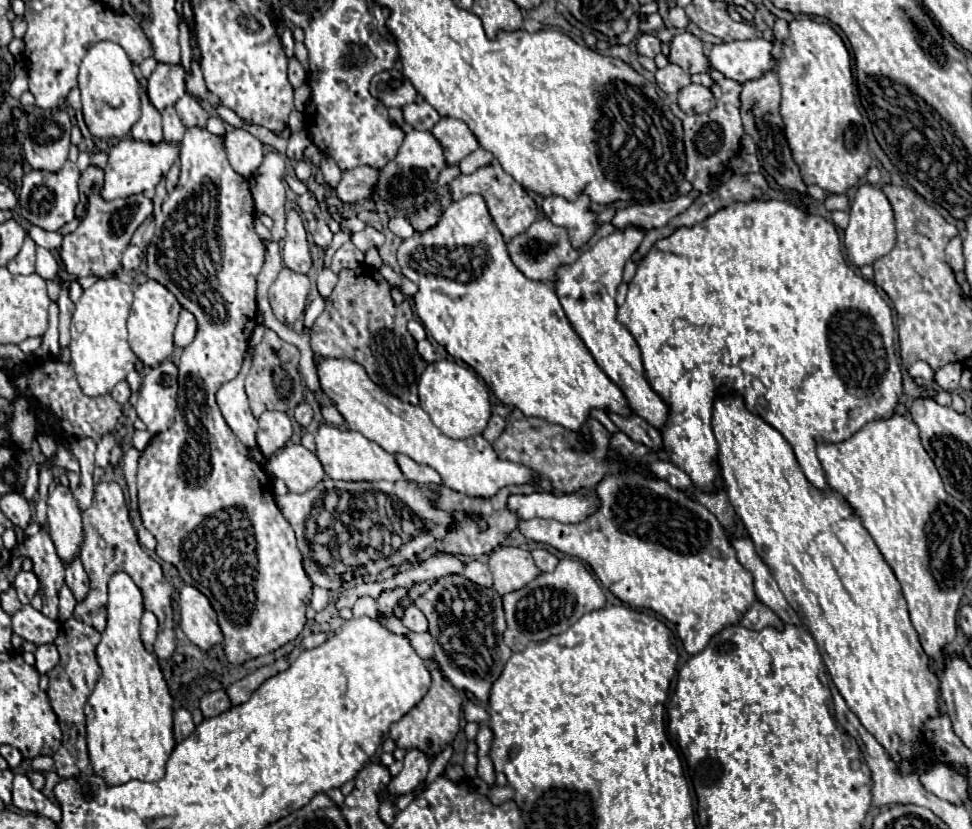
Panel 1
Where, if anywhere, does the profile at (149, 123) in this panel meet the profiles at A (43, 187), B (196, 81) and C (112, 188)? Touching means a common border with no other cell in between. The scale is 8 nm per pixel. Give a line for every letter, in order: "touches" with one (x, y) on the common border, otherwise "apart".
A: apart
B: apart
C: touches (145, 140)

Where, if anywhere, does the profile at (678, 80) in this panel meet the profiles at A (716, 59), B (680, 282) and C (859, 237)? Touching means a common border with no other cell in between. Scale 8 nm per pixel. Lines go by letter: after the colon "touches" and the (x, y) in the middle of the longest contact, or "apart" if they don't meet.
A: apart
B: apart
C: apart

